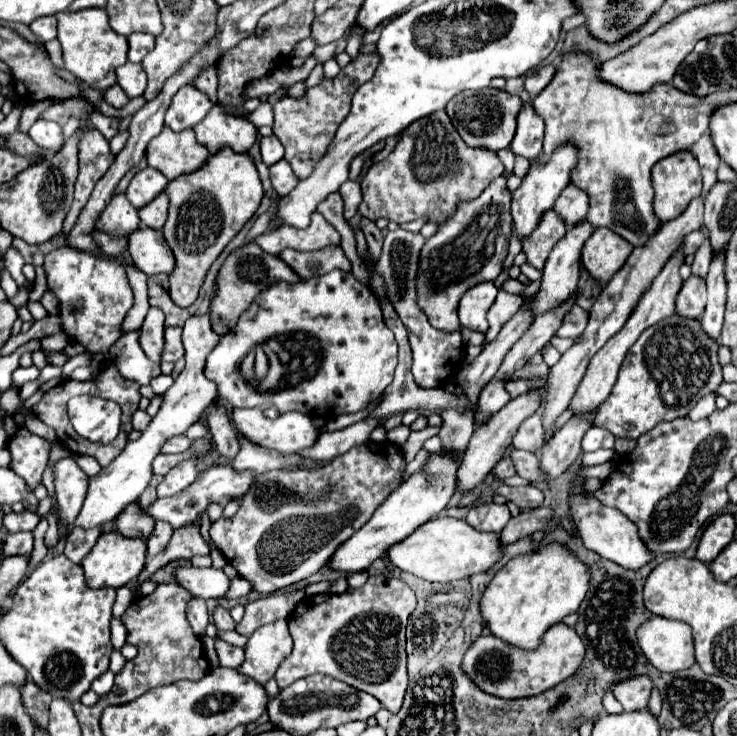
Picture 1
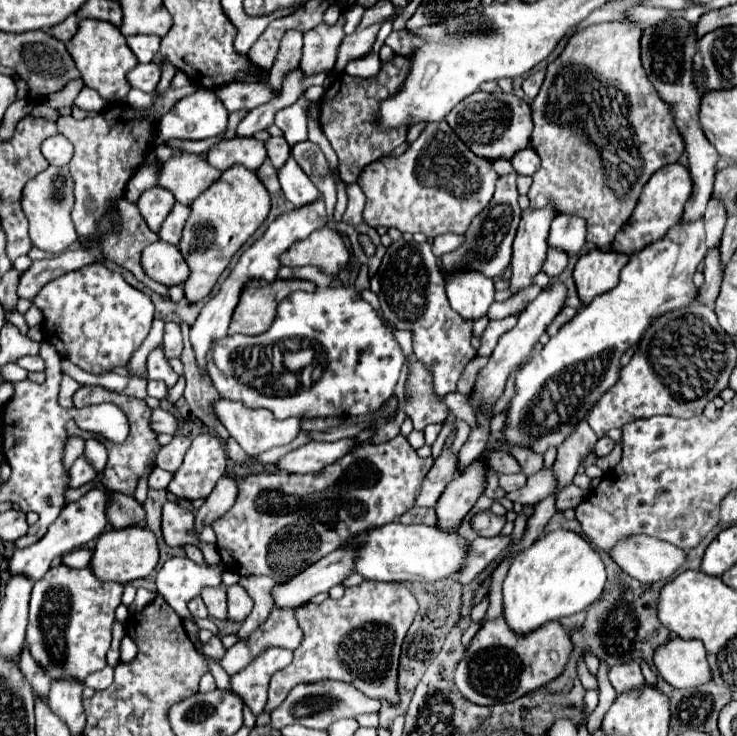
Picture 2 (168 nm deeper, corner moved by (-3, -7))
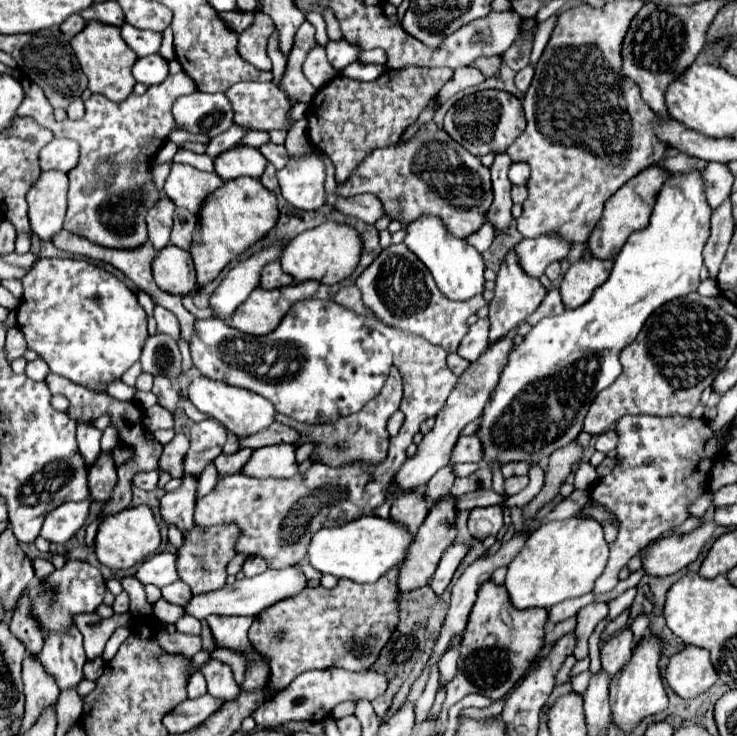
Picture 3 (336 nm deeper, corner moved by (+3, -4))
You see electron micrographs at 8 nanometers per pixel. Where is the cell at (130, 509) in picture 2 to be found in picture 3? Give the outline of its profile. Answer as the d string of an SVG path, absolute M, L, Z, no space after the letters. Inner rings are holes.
M102 452L100 458L90 466L88 470L88 488L90 488L90 498L94 502L106 504L116 488L116 466L110 458L110 452Z

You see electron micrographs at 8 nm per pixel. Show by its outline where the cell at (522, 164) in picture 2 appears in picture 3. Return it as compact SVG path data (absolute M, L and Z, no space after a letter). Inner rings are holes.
M524 162L512 164L508 176L510 176L510 182L512 182L512 184L526 184L528 178L530 178L530 168L528 168L528 164L524 164Z

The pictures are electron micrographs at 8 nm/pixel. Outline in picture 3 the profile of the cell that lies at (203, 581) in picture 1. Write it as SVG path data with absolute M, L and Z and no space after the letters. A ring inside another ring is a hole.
M160 552L144 560L138 568L136 578L142 584L154 584L158 588L164 588L172 582L176 582L178 572L176 572L176 554L172 552Z

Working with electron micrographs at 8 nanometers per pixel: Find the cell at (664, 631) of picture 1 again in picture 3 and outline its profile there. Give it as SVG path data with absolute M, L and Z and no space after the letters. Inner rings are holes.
M684 646L666 664L668 686L684 698L694 698L700 692L706 692L716 678L710 654L698 646Z

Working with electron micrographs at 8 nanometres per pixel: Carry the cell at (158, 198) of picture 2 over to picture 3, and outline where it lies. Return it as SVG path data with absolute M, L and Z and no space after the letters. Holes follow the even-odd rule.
M162 196L156 206L148 210L146 224L148 224L148 240L154 244L156 250L168 246L170 242L170 228L172 228L172 214L174 214L174 204L166 196Z

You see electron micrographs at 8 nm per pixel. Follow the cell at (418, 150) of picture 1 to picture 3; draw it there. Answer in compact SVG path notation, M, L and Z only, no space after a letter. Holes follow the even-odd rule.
M434 122L426 124L412 140L378 148L366 156L356 172L338 188L336 182L332 182L330 159L321 153L319 156L326 168L326 192L338 192L342 196L374 194L382 202L388 218L396 220L396 208L400 208L398 222L402 226L408 226L416 216L434 214L444 220L444 226L454 232L456 238L464 238L484 224L484 216L492 204L490 170Z

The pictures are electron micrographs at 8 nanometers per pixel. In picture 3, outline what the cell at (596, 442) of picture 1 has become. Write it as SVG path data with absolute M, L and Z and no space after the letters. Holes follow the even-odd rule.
M608 430L608 432L600 434L600 436L596 436L596 444L594 446L596 446L598 452L612 452L616 448L616 442L618 442L616 432Z

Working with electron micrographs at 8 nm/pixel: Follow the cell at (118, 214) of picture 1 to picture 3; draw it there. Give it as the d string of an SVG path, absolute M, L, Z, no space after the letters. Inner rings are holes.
M166 142L166 144L160 148L158 156L154 156L154 160L152 160L152 166L164 164L164 162L172 162L172 158L174 158L176 150L178 150L178 146L176 146L174 142Z

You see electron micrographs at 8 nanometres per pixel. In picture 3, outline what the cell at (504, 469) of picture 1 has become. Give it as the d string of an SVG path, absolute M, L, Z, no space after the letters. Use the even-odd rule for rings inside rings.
M510 476L504 482L504 492L506 494L518 494L520 490L524 490L528 484L528 476Z

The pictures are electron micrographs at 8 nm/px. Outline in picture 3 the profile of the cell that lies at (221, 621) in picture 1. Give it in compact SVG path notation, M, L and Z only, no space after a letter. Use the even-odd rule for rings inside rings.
M222 524L214 528L194 528L188 532L184 546L178 550L178 576L190 586L194 594L214 592L226 584L226 564L236 556L234 544L238 538L238 528L234 524Z

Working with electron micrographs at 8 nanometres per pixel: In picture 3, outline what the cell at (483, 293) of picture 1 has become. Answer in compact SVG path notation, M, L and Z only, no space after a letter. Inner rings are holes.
M422 216L406 228L404 244L426 264L432 272L438 290L450 300L470 300L476 294L484 292L484 258L476 248L468 246L464 240L446 232L444 224L436 216Z

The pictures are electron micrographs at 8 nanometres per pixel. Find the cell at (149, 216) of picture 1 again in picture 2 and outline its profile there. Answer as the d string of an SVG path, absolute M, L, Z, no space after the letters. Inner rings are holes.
M176 203L174 211L170 211L170 215L166 217L166 223L162 225L162 231L158 233L158 237L170 245L178 245L182 239L182 229L184 229L188 215L190 215L190 209Z

